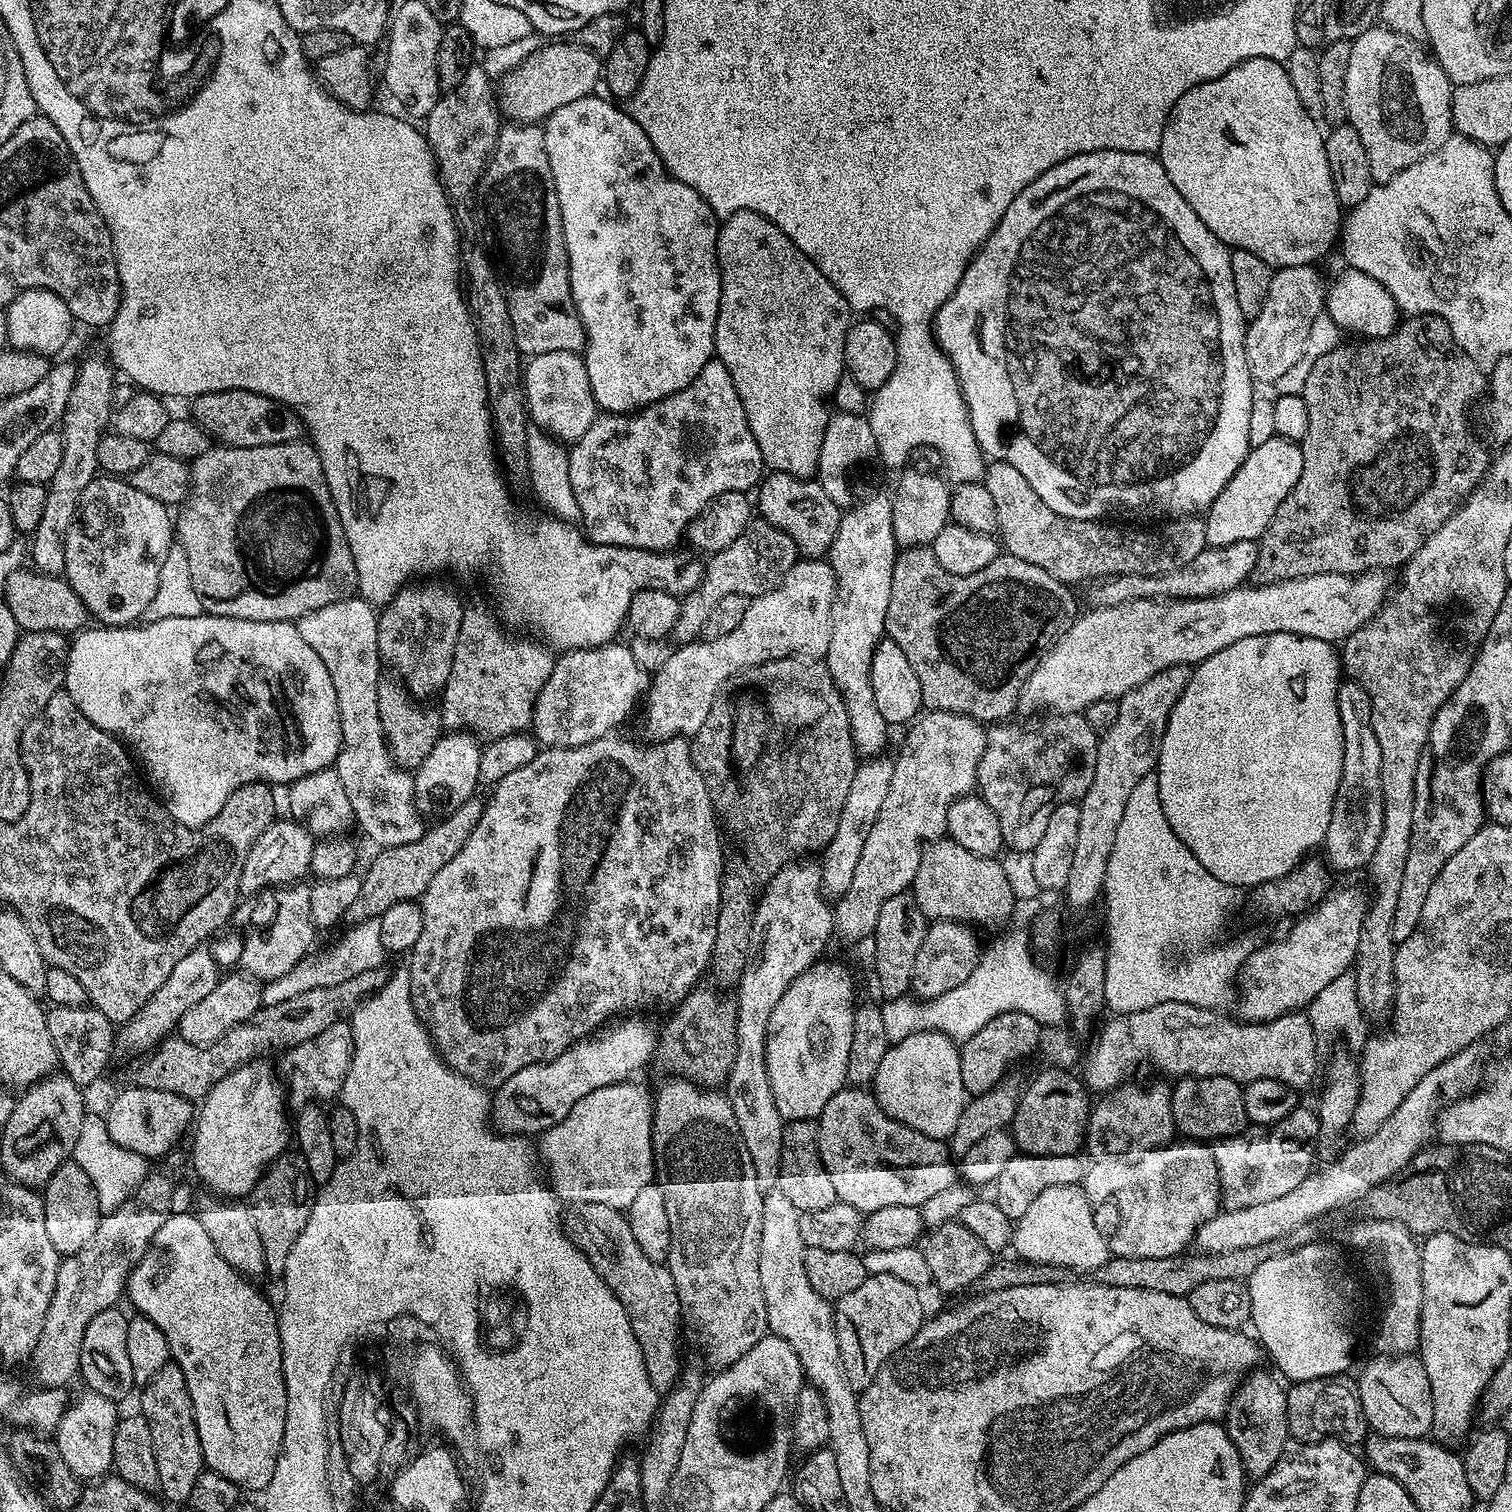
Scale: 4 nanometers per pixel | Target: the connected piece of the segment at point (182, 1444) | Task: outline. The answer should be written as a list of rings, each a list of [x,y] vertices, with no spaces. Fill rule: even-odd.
[[[170,1362],[158,1370],[158,1374],[149,1384],[143,1385],[140,1396],[139,1415],[150,1422],[150,1434],[154,1434],[154,1446],[158,1458],[158,1478],[160,1479],[159,1495],[169,1505],[188,1504],[190,1490],[194,1490],[194,1482],[198,1482],[200,1473],[205,1471],[202,1446],[198,1440],[194,1406],[190,1402],[190,1390],[186,1386],[186,1378],[175,1362]]]

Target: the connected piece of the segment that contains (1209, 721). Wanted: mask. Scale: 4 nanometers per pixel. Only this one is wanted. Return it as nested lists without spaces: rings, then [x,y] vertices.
[[[1262,634],[1254,638],[1242,638],[1234,642],[1234,646],[1226,646],[1226,650],[1218,650],[1210,658],[1192,668],[1192,677],[1182,690],[1178,702],[1174,702],[1174,710],[1170,710],[1166,730],[1160,739],[1160,753],[1154,769],[1158,782],[1158,798],[1162,806],[1162,814],[1166,814],[1166,822],[1170,822],[1170,830],[1182,838],[1182,842],[1218,878],[1218,882],[1232,884],[1241,890],[1254,890],[1257,885],[1282,878],[1290,874],[1309,854],[1321,847],[1326,834],[1326,826],[1330,826],[1330,814],[1334,806],[1334,798],[1338,794],[1338,782],[1342,778],[1342,750],[1344,735],[1342,722],[1338,714],[1338,690],[1342,679],[1342,660],[1331,643],[1309,636],[1298,634]]]

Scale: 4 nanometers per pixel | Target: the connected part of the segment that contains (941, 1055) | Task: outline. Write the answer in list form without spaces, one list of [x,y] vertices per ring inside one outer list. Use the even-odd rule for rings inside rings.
[[[919,1032],[902,1038],[886,1050],[886,1058],[878,1065],[878,1074],[874,1081],[874,1095],[887,1116],[910,1126],[935,1140],[944,1140],[952,1135],[958,1124],[966,1103],[966,1093],[962,1082],[960,1048],[957,1041],[941,1032]]]

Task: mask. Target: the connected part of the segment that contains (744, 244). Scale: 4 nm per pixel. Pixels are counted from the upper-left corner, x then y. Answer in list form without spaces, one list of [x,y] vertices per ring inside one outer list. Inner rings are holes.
[[[736,212],[720,224],[716,257],[720,263],[720,305],[718,306],[718,322],[714,330],[715,359],[721,360],[726,370],[730,370],[734,390],[738,390],[738,398],[742,398],[742,406],[746,410],[746,422],[750,422],[750,434],[754,434],[754,442],[758,442],[758,450],[762,450],[765,465],[774,472],[785,472],[791,476],[805,478],[815,477],[818,454],[830,415],[830,401],[840,377],[846,372],[844,347],[846,346],[846,334],[854,323],[853,309],[849,308],[846,298],[842,298],[838,289],[828,281],[826,274],[818,270],[816,263],[806,258],[806,254],[802,254],[802,250],[798,250],[798,246],[794,246],[794,242],[790,242],[790,238],[786,238],[786,234],[782,234],[778,226],[774,226],[774,222],[770,222],[757,212]]]

